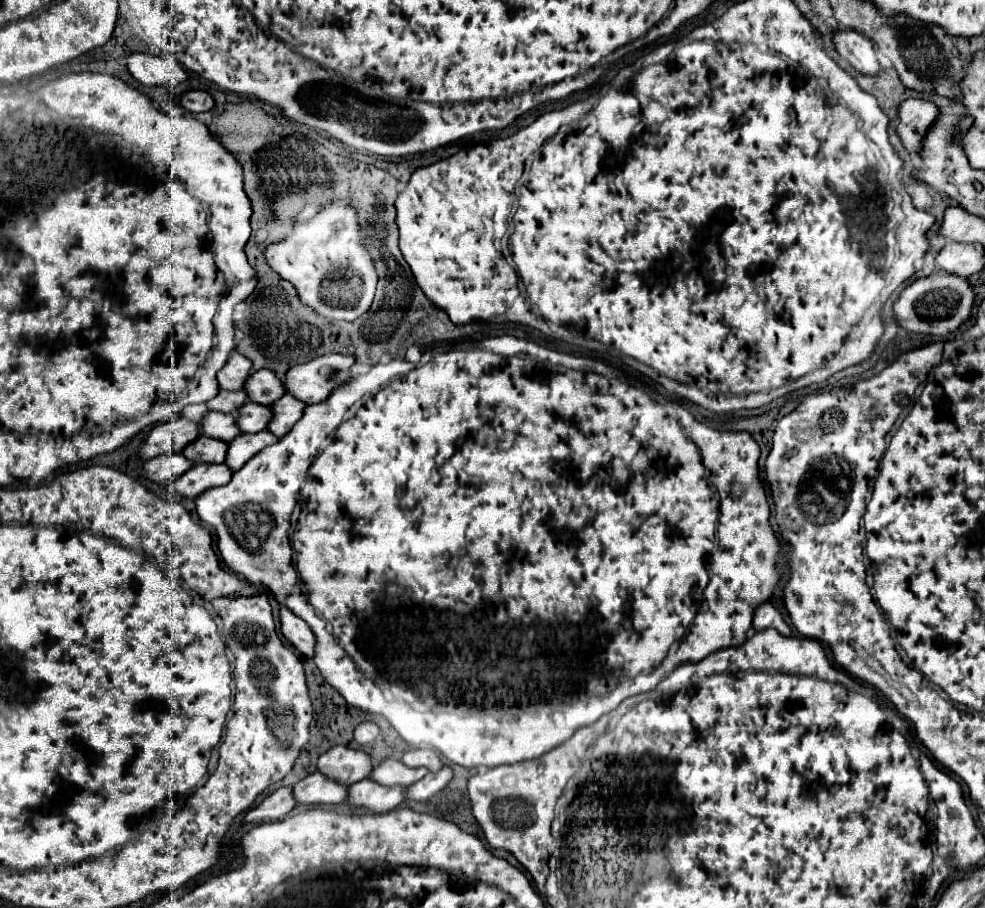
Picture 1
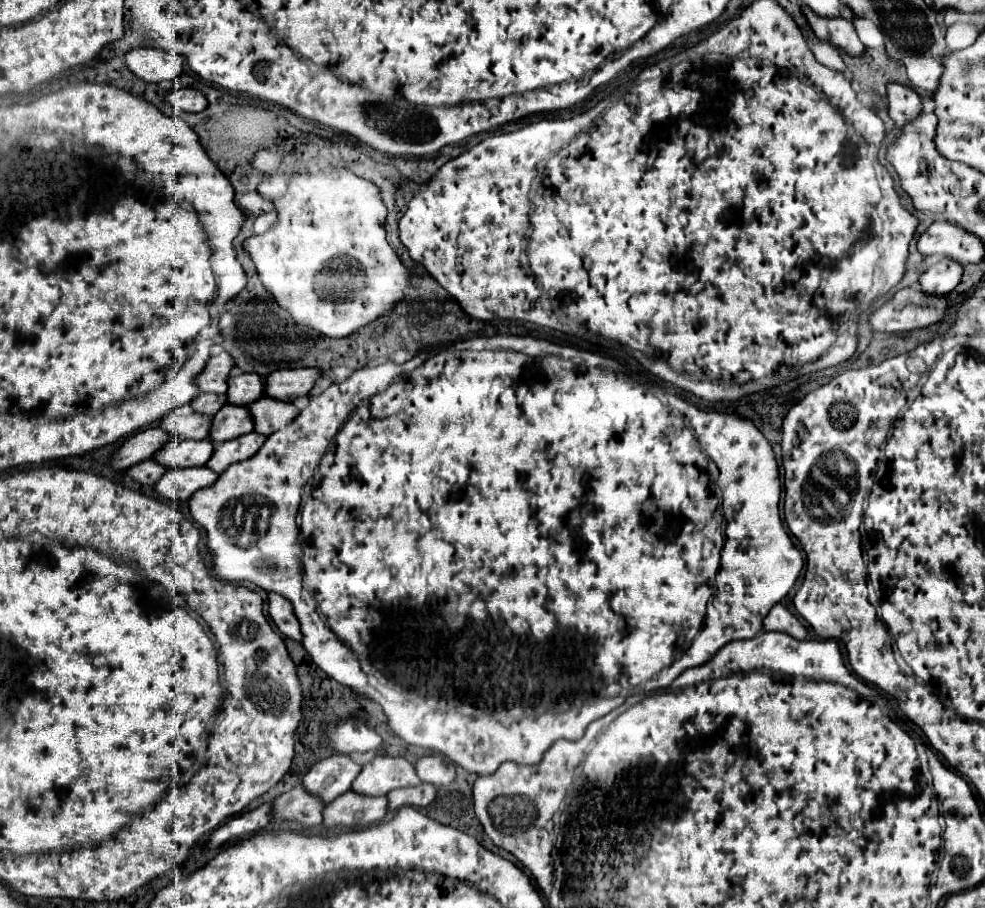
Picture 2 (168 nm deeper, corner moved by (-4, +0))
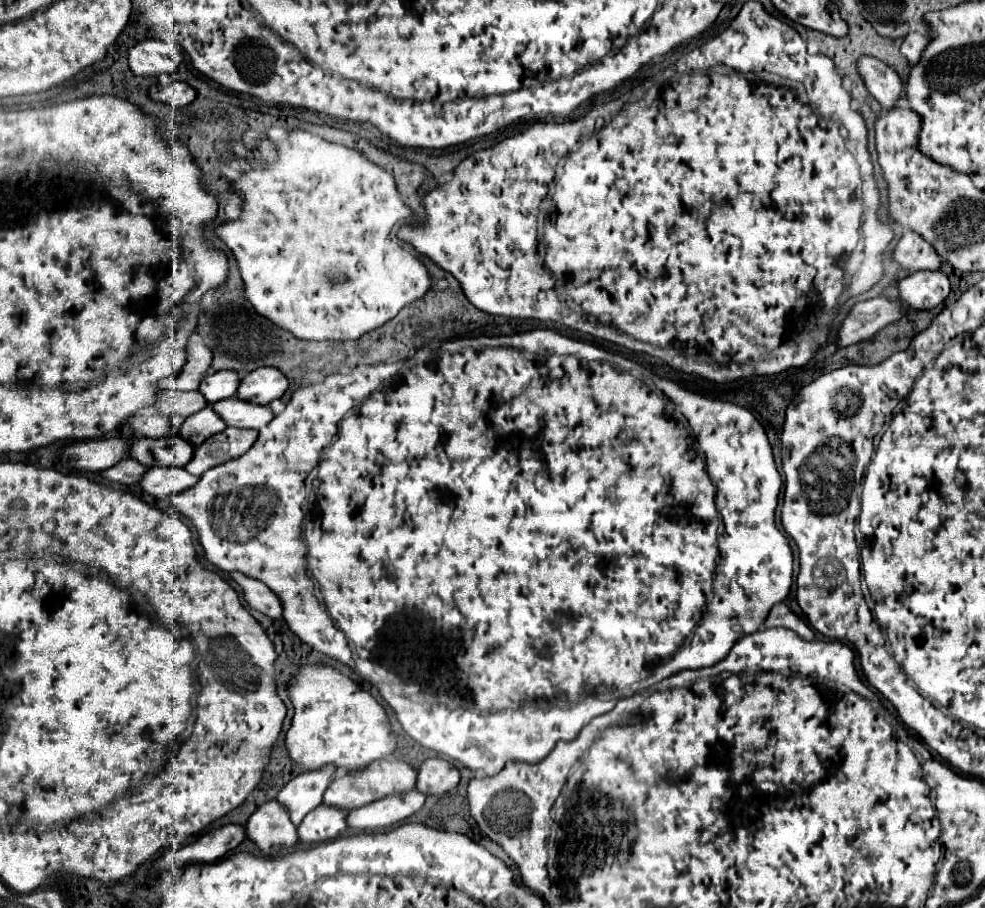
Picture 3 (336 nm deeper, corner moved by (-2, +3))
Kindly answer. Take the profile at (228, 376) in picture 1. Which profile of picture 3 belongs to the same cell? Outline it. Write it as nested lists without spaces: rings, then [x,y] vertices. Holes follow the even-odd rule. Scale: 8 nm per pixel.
[[[195,342],[187,346],[187,364],[175,376],[163,380],[159,386],[163,390],[197,390],[205,372],[213,362],[213,352],[203,344]]]

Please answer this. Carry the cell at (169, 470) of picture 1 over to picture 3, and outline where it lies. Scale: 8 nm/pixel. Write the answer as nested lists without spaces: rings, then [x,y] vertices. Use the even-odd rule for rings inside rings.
[[[125,458],[121,460],[119,464],[111,466],[111,470],[105,470],[101,472],[109,482],[119,482],[119,484],[135,484],[143,478],[143,474],[147,472],[147,466],[143,466],[141,462],[137,460],[131,460],[131,458]]]

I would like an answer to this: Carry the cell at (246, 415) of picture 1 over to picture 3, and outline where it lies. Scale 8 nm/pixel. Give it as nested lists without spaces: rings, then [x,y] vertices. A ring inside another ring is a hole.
[[[207,406],[207,408],[203,408],[203,410],[199,410],[195,416],[189,416],[189,418],[183,422],[183,428],[179,428],[177,434],[179,434],[181,438],[185,438],[187,442],[199,446],[199,444],[203,444],[209,436],[219,434],[219,432],[223,432],[225,428],[227,428],[225,420],[223,420],[211,406]]]

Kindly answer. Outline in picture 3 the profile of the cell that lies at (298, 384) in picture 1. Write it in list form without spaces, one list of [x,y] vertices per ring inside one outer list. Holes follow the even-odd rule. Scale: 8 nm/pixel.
[[[257,368],[241,380],[237,398],[253,404],[269,404],[285,394],[289,388],[287,376],[277,368]]]

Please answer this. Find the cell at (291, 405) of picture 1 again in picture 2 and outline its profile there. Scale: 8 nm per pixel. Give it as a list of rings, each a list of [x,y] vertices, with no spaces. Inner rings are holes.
[[[261,397],[257,399],[257,403],[249,403],[249,413],[253,415],[253,431],[261,435],[271,435],[281,427],[289,425],[299,411],[291,403]]]

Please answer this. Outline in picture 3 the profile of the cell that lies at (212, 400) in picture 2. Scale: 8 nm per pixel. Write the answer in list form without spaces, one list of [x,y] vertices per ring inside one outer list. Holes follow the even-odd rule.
[[[163,390],[159,396],[159,404],[155,408],[167,416],[191,416],[207,406],[207,400],[201,392],[179,392],[179,390]]]

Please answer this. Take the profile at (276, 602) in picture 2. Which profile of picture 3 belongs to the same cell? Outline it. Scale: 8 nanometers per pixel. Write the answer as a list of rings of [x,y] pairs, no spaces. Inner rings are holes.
[[[239,572],[237,574],[231,574],[231,576],[243,588],[245,600],[247,600],[247,604],[253,610],[257,610],[257,612],[261,612],[261,614],[265,614],[269,618],[275,618],[275,620],[279,620],[283,616],[281,602],[277,600],[277,596],[267,586],[263,586],[259,580],[247,578],[247,576],[239,574]]]

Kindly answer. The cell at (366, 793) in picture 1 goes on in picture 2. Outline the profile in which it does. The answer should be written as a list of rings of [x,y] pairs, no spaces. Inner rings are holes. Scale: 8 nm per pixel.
[[[353,791],[339,795],[323,811],[323,827],[367,827],[387,815],[387,797],[367,797]]]

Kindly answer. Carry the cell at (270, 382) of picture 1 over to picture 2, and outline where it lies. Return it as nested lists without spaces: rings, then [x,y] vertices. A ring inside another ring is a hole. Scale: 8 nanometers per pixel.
[[[241,373],[241,375],[231,375],[227,379],[227,399],[231,401],[229,405],[247,405],[263,397],[263,379],[257,373]]]

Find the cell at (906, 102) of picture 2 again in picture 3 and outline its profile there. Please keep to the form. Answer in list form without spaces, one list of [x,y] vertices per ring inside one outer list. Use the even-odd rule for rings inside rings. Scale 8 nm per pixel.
[[[863,58],[859,60],[859,74],[871,92],[871,96],[883,106],[883,108],[895,108],[897,100],[903,94],[903,82],[897,76],[893,68],[883,64],[881,60]]]

